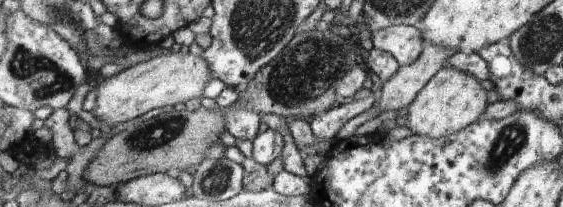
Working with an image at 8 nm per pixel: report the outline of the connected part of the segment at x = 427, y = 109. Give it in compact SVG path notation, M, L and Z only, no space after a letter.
M450 66L440 70L407 108L407 124L412 133L436 140L452 136L475 123L489 105L486 90L480 81L482 80Z

